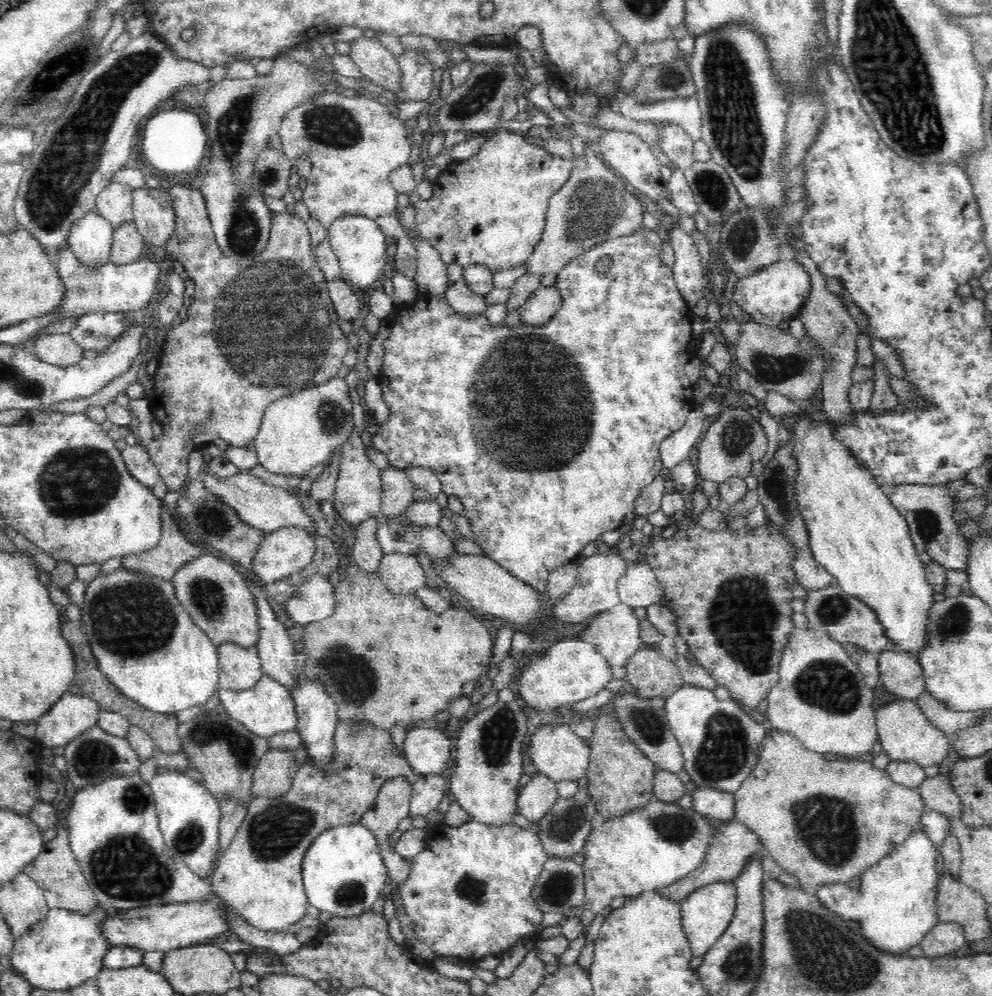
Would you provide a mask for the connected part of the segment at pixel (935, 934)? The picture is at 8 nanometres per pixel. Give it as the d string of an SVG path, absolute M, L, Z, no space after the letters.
M956 922L938 923L921 941L924 957L944 957L967 944L961 924Z

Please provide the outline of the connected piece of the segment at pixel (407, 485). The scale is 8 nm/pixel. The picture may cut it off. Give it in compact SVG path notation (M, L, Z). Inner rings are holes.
M390 466L381 472L383 496L380 516L384 519L402 518L403 512L415 502L413 493L416 486L412 485L404 469Z

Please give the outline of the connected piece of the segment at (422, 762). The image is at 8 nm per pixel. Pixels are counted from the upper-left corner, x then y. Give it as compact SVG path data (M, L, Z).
M416 727L405 735L403 754L420 776L442 774L450 758L450 742L444 727Z

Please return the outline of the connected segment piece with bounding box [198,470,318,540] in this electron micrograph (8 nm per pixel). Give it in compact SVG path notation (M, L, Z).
M202 470L198 477L204 480L204 487L208 489L208 492L216 495L222 503L233 508L246 524L264 531L265 534L284 527L302 527L314 537L314 540L318 536L317 526L304 510L302 502L296 495L290 494L280 486L269 486L262 479L252 476L250 473L242 474L241 472L229 477L220 477Z

